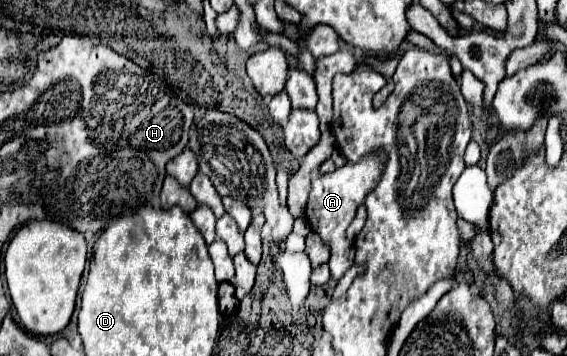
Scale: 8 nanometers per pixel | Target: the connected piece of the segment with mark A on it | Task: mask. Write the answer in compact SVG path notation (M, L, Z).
M373 153L365 157L363 161L351 165L345 163L343 167L331 171L331 173L321 173L319 177L311 179L311 193L307 199L307 209L305 209L305 219L311 225L315 233L321 235L323 243L329 247L331 257L329 257L329 267L331 267L331 277L337 281L343 277L343 273L353 265L355 257L355 247L347 241L345 229L349 227L351 219L355 217L355 209L363 203L365 195L375 187L375 181L381 175L381 167L385 163L383 153Z

